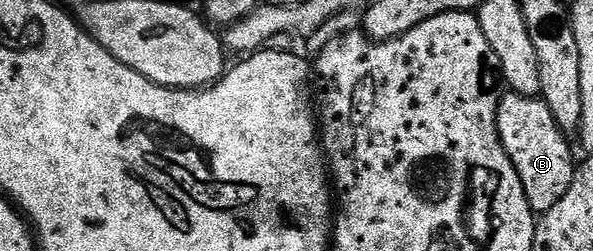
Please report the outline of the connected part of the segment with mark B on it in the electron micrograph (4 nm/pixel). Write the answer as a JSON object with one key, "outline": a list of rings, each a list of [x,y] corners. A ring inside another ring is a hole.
{"outline":[[[503,93],[498,104],[498,135],[508,160],[516,168],[516,176],[520,176],[520,184],[524,184],[524,196],[528,196],[535,215],[546,214],[548,208],[560,204],[568,188],[572,188],[576,161],[570,151],[571,139],[561,130],[548,104],[541,97]]]}

